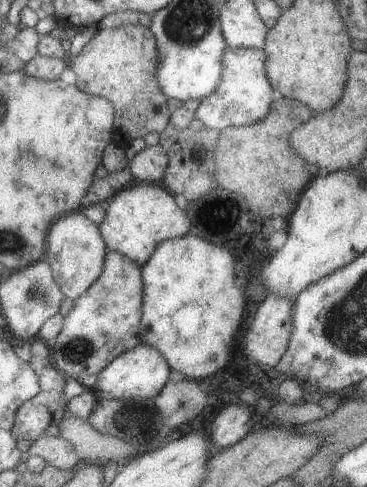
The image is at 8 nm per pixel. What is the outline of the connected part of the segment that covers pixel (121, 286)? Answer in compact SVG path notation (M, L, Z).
M108 251L105 254L105 266L101 276L73 302L73 308L63 318L63 328L51 348L52 360L56 368L67 379L80 380L85 375L97 375L109 362L113 362L119 354L144 344L140 336L140 321L143 317L143 282L141 267L121 253Z

